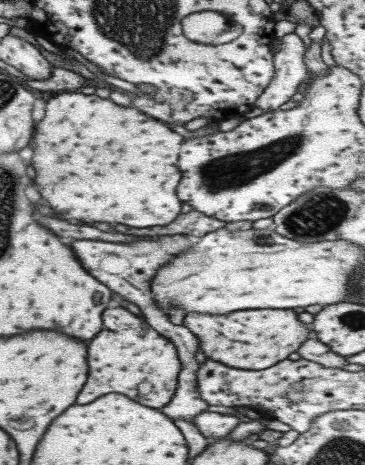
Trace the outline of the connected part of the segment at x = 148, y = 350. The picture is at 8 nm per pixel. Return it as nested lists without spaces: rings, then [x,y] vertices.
[[[149,326],[125,328],[117,332],[103,328],[87,344],[89,374],[75,404],[87,404],[93,398],[99,398],[109,392],[117,392],[149,408],[159,408],[171,401],[181,367],[173,344],[163,336],[159,336],[155,330],[151,330]]]

